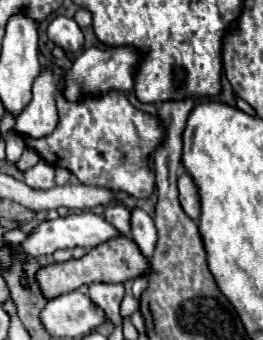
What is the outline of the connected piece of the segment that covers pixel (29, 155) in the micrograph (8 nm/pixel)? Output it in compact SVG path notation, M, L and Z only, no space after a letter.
M24 149L22 157L16 161L16 169L24 173L28 167L34 167L34 165L36 165L36 153L32 149Z

